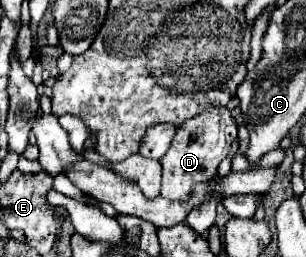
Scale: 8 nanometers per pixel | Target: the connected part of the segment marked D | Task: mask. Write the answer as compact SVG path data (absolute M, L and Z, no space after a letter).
M212 106L212 110L204 110L204 114L196 114L196 118L188 118L176 128L176 136L160 160L162 164L162 198L168 200L184 200L188 198L190 190L216 176L218 164L230 154L232 144L236 142L238 128L232 112L226 106Z

